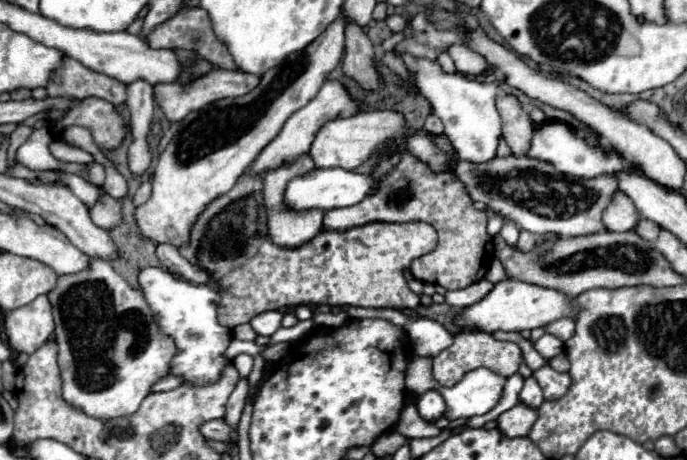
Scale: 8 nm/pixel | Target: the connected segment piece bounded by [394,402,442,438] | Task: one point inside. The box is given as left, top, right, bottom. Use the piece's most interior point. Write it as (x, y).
(410, 424)

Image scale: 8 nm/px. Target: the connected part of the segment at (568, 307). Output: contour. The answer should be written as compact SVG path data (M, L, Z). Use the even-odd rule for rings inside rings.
M508 278L498 282L484 300L464 308L464 312L456 316L456 324L460 328L476 328L480 332L494 332L494 330L520 332L520 330L534 330L534 328L546 326L560 318L576 318L578 312L580 312L580 306L574 302L574 298L566 296L560 290Z

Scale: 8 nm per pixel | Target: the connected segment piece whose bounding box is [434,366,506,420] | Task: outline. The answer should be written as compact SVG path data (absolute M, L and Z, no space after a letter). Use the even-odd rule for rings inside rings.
M480 366L462 376L462 380L450 388L440 386L434 388L446 400L446 418L472 418L478 414L486 414L492 410L502 398L506 378Z

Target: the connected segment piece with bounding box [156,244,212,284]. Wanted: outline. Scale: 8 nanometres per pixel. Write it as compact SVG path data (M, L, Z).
M156 244L156 258L160 260L160 264L168 272L178 274L178 276L182 276L188 282L194 282L194 284L212 284L210 276L206 272L202 272L200 268L196 268L186 258L182 258L180 252L172 244Z

